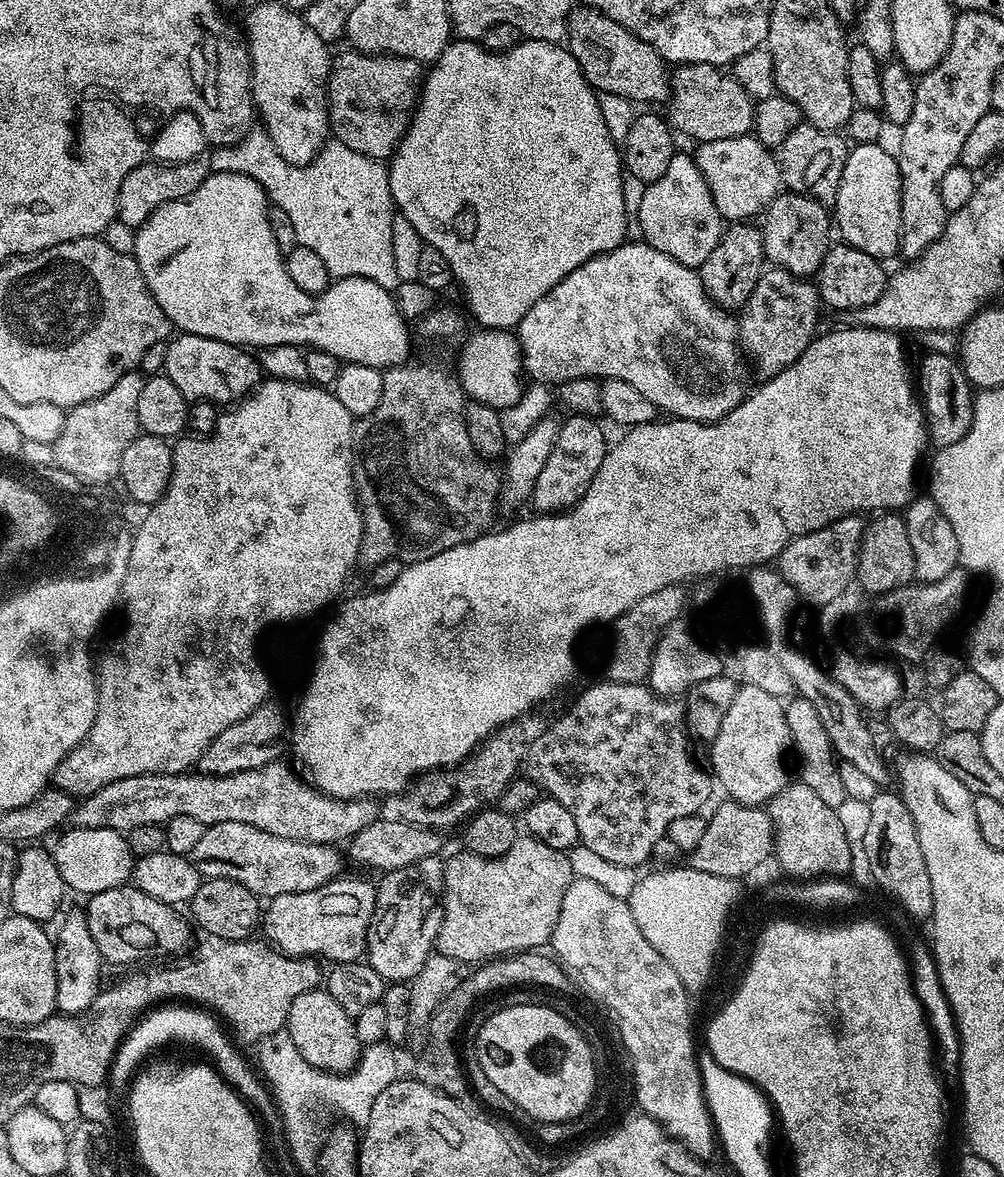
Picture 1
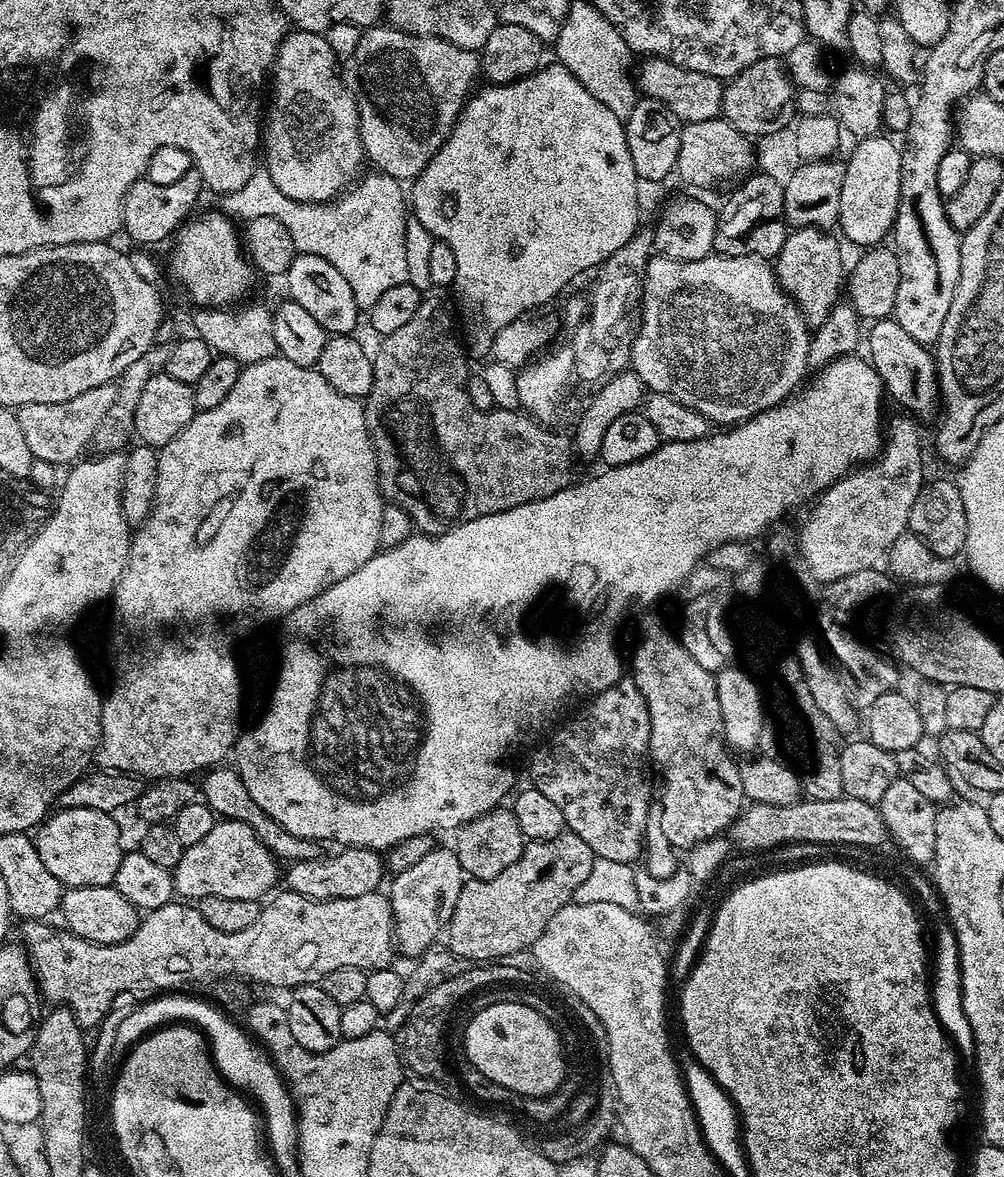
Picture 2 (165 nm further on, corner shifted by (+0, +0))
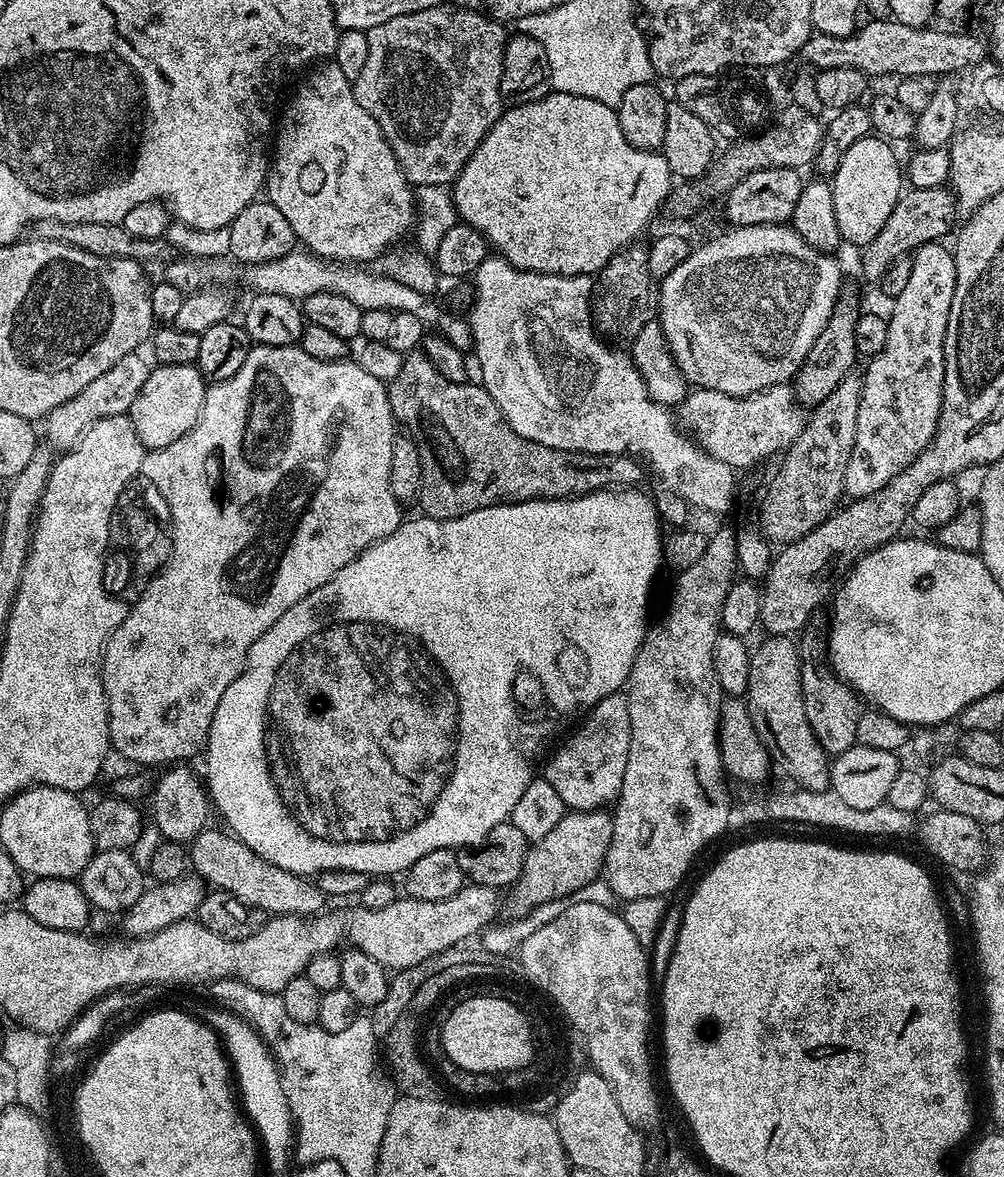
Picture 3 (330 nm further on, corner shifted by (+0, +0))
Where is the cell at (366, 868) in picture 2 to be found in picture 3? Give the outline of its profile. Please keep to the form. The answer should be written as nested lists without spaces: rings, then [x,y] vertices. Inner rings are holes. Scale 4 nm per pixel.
[[[205,827],[190,842],[191,871],[198,873],[205,884],[221,892],[234,894],[243,904],[258,908],[265,914],[303,916],[320,912],[322,893],[311,879],[274,866],[250,850],[250,846],[243,844],[235,834],[219,832],[212,827]]]

